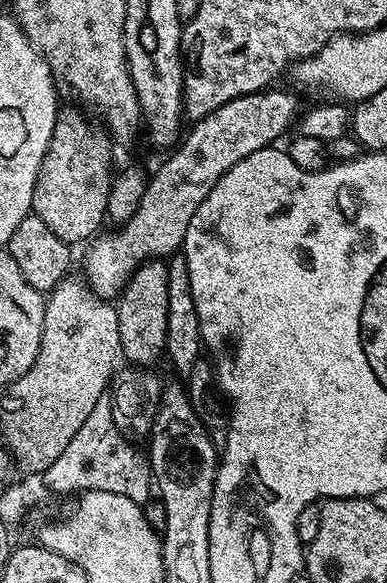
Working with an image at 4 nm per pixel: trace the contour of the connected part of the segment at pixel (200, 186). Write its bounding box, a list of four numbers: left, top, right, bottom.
[83,89,299,300]

